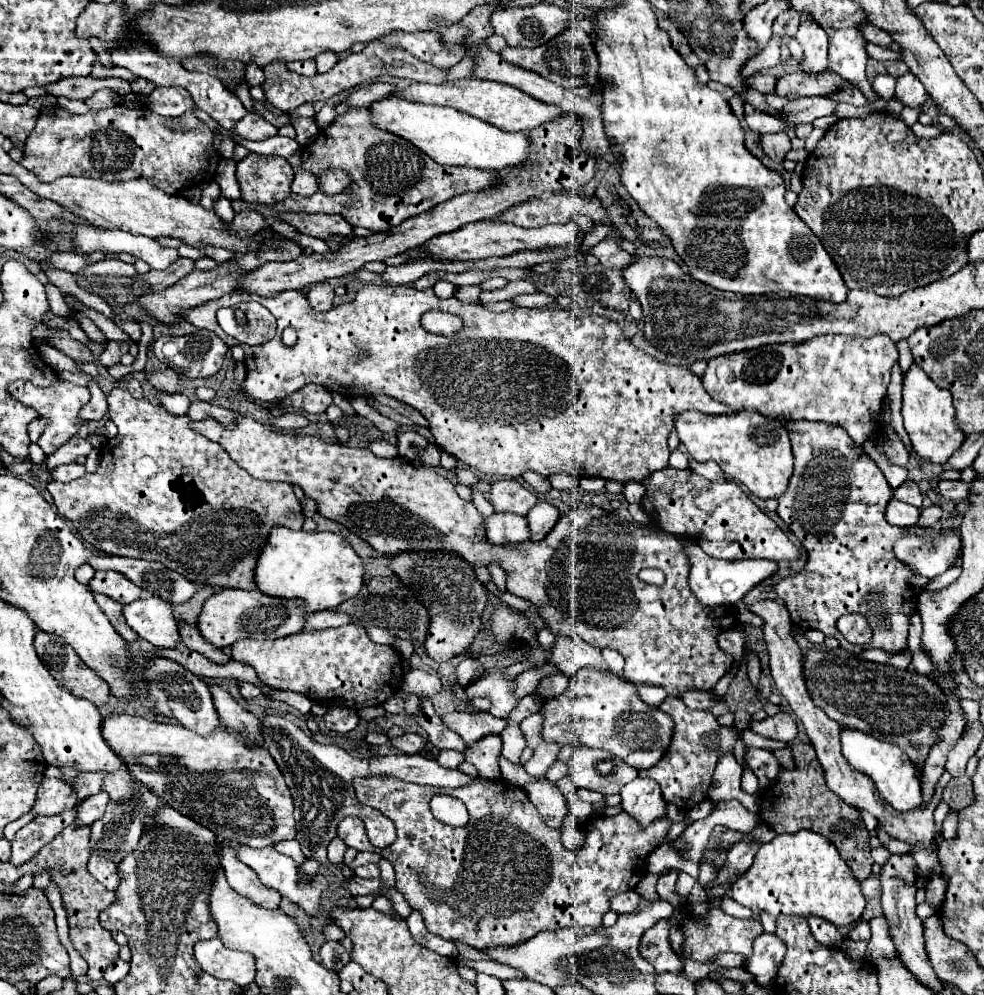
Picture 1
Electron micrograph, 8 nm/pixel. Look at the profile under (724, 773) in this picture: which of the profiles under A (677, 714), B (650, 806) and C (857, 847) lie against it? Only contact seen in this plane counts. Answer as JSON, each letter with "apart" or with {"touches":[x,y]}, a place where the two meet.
{"A":{"touches":[714,772]},"B":"apart","C":{"touches":[758,804]}}

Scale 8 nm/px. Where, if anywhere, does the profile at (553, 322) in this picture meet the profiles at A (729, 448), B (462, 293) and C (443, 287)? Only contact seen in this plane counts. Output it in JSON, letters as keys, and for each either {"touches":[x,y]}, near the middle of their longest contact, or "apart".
{"A":{"touches":[698,411]},"B":{"touches":[464,301]},"C":{"touches":[441,297]}}

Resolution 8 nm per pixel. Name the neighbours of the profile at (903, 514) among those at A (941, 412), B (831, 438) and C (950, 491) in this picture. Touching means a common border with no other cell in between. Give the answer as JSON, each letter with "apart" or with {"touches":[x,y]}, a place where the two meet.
{"A":"apart","B":{"touches":[889,521]},"C":"apart"}

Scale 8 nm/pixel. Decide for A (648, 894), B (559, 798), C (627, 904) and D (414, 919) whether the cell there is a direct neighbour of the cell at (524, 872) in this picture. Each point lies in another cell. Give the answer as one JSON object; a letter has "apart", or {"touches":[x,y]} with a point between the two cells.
{"A":{"touches":[640,880]},"B":{"touches":[538,811]},"C":{"touches":[617,893]},"D":{"touches":[428,929]}}

